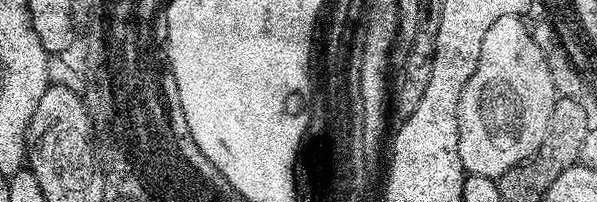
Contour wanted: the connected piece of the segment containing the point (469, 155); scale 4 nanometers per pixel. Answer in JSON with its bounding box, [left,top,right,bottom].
[458,16,558,180]

